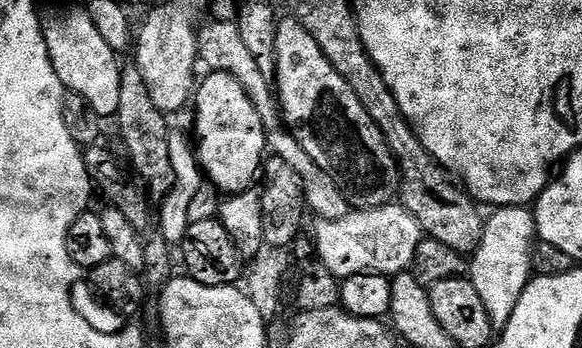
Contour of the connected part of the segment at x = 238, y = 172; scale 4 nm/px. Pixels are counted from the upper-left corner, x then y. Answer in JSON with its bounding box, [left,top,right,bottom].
[193,71,269,194]

